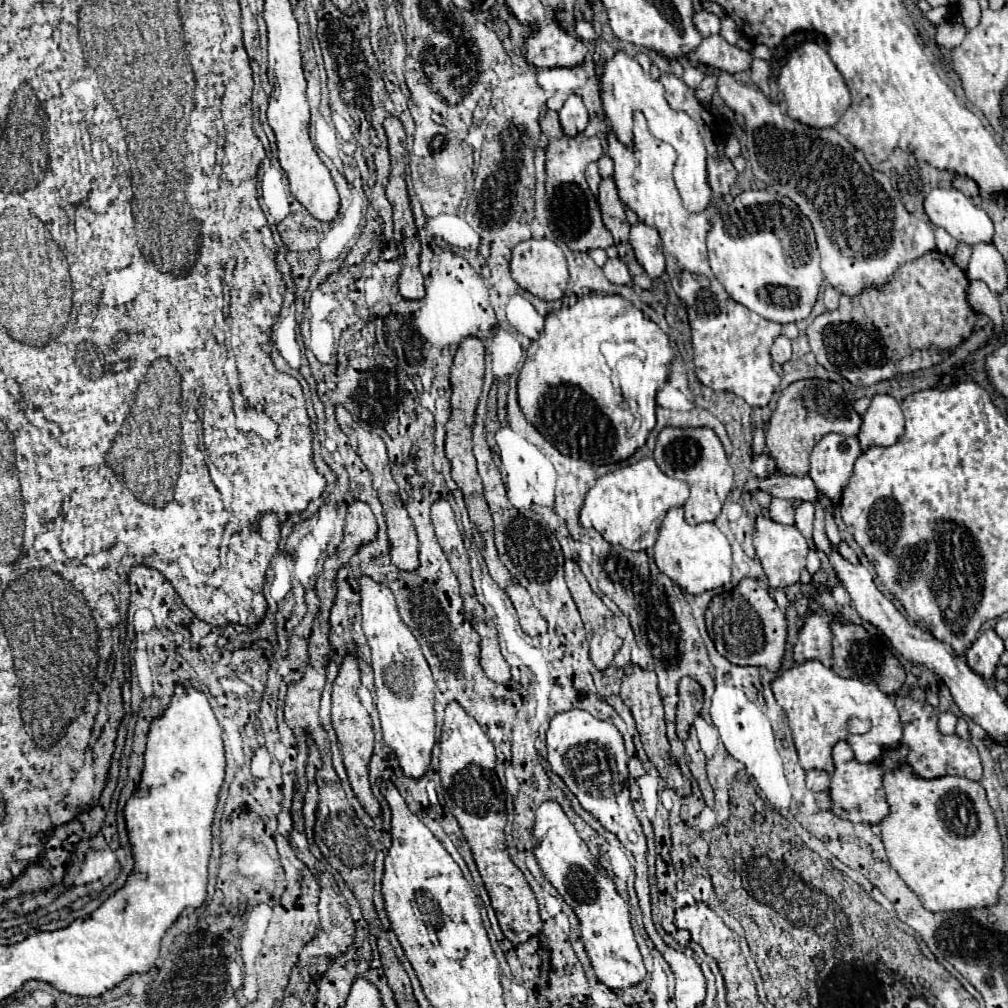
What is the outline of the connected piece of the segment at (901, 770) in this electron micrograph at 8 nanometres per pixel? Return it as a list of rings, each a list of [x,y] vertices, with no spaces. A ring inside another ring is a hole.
[[[901,762],[895,770],[883,774],[883,788],[887,794],[889,814],[881,820],[879,830],[889,864],[921,898],[923,906],[929,912],[993,906],[997,902],[997,890],[1003,884],[1003,842],[995,824],[993,810],[987,804],[983,786],[959,776],[927,780],[917,776],[909,762]]]

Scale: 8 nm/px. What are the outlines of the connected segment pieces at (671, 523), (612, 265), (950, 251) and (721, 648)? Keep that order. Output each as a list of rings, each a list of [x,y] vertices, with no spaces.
[[[671,508],[659,530],[659,538],[651,550],[657,568],[669,576],[681,590],[701,594],[719,588],[731,580],[731,546],[713,522],[689,526],[681,508]]]
[[[609,258],[605,262],[605,266],[603,266],[603,274],[613,284],[629,284],[631,282],[629,270],[627,270],[627,266],[619,258]]]
[[[935,228],[935,240],[937,240],[937,250],[947,254],[947,256],[953,256],[955,250],[957,250],[957,240],[943,228]]]
[[[743,578],[733,590],[719,592],[705,612],[705,624],[715,648],[731,664],[737,666],[765,666],[771,672],[779,670],[785,640],[787,640],[787,620],[785,614],[777,608],[775,600],[769,596],[753,578]]]

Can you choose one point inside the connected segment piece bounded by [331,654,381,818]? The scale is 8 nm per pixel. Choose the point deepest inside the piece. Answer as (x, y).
(352, 723)

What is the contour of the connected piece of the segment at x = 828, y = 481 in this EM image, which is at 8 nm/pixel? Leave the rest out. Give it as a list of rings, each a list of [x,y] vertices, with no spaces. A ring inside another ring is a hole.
[[[827,434],[813,448],[809,476],[815,482],[817,492],[823,494],[831,504],[837,506],[841,502],[859,454],[859,440],[841,434]]]

